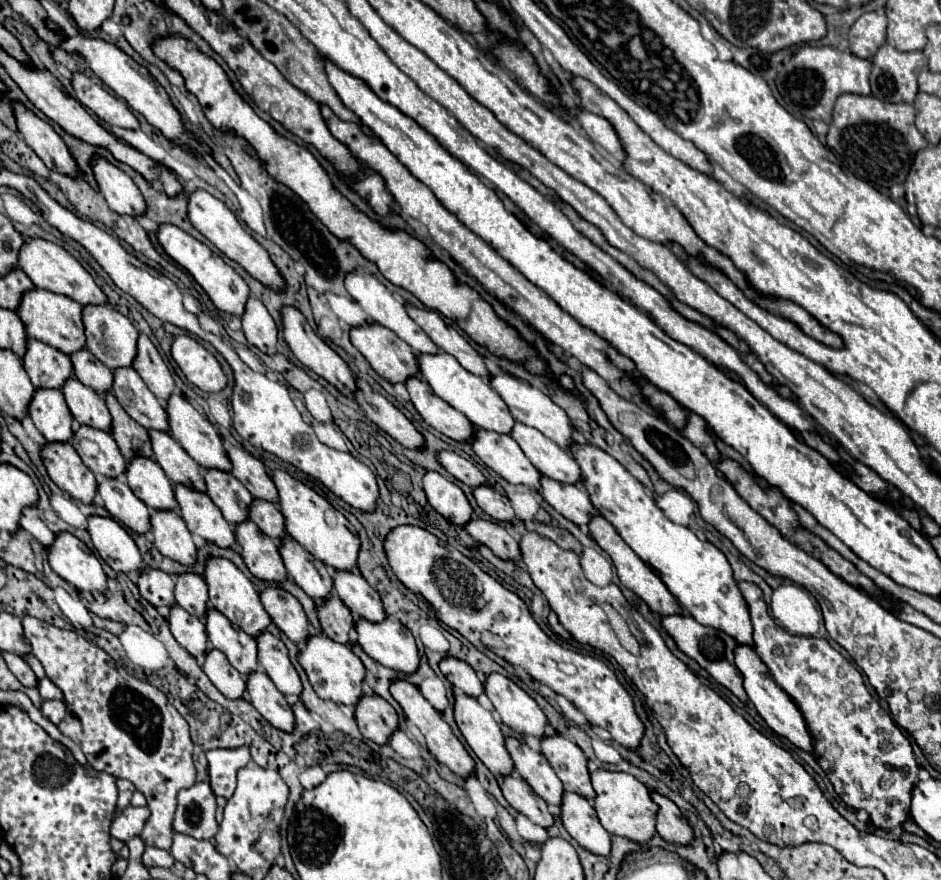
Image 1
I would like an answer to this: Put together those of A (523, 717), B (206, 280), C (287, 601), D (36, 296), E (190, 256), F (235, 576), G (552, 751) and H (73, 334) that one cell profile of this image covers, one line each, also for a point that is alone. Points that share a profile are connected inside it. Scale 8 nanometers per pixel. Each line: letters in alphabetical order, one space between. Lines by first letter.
A
B E
C
D H
F
G

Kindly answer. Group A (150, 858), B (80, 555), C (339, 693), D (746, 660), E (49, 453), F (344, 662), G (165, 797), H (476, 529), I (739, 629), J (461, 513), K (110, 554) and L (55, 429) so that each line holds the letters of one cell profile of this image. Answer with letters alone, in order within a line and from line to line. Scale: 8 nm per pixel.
A
B
C F
D
E
G
H
I
J
K
L

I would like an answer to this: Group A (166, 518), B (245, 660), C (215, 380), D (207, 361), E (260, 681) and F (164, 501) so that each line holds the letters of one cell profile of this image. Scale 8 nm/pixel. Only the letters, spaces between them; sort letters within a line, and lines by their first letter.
A
B
C D
E
F

